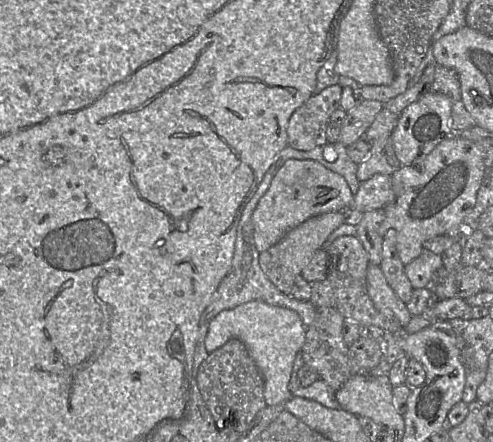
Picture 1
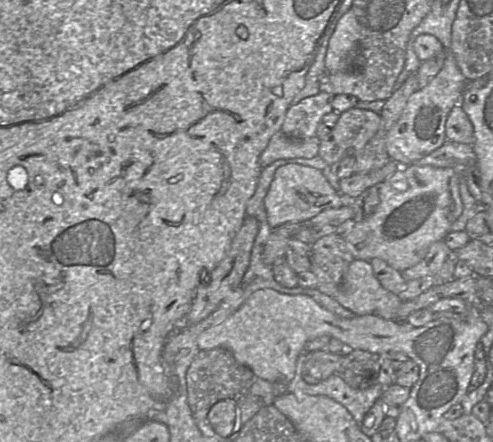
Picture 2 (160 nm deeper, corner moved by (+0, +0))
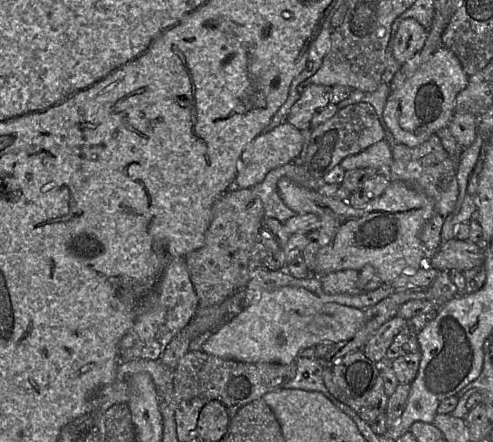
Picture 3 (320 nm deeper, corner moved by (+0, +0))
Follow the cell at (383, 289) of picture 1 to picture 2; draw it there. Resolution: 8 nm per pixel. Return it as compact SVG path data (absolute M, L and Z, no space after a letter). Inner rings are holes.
M357 259L349 264L333 298L356 316L374 315L385 320L396 320L402 302L379 283L369 261Z

